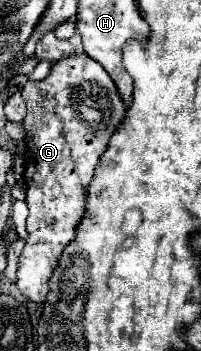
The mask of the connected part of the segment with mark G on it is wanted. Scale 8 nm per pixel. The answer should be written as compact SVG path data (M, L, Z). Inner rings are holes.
M86 54L68 56L64 60L58 60L44 80L40 80L40 82L32 80L32 82L24 84L22 98L26 100L26 108L28 108L28 114L24 118L24 128L26 128L24 180L27 185L25 201L30 210L28 220L26 220L26 230L30 236L20 254L16 286L32 302L44 302L46 294L48 294L48 278L58 264L62 248L68 242L72 242L74 228L84 214L86 186L92 180L92 174L94 174L100 154L106 150L110 134L116 130L116 124L122 122L126 106L124 106L112 78L108 76L108 72Z

